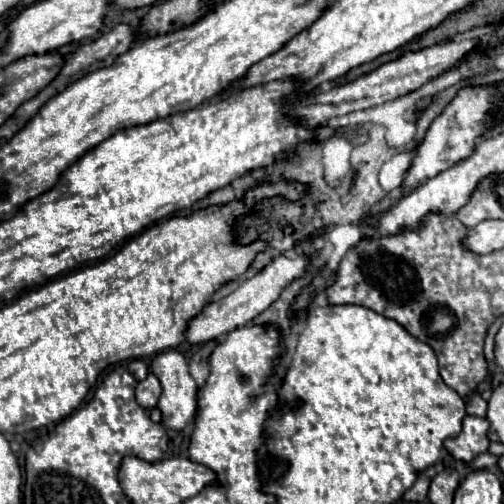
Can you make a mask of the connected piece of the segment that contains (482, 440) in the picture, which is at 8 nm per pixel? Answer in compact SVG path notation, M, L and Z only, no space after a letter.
M468 414L462 422L462 432L454 438L446 438L444 446L456 460L472 462L478 454L488 450L488 444L490 444L486 436L488 428L490 428L490 422L486 418Z

